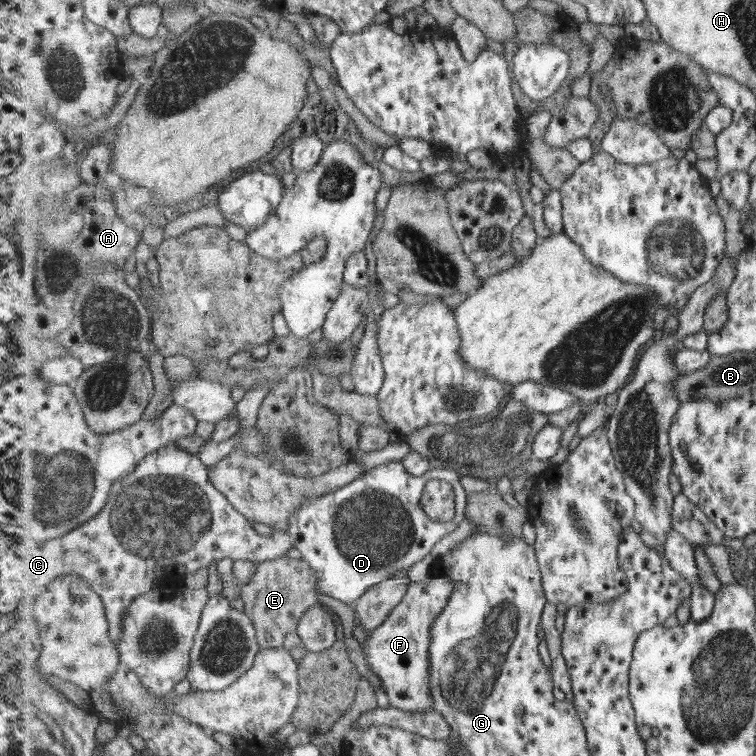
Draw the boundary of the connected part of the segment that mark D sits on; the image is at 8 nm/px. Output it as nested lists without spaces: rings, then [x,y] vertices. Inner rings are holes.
[[[403,461],[389,462],[365,472],[363,476],[357,477],[335,492],[328,492],[319,498],[308,498],[304,504],[299,504],[300,508],[290,516],[288,532],[295,542],[295,549],[317,571],[322,593],[354,607],[371,586],[391,580],[397,574],[409,572],[413,564],[421,562],[427,554],[430,554],[441,538],[455,532],[463,522],[463,518],[467,517],[468,502],[470,496],[465,492],[457,471],[445,468],[431,469],[419,476],[412,475]],[[433,479],[443,479],[454,486],[457,509],[456,517],[451,522],[441,522],[431,518],[421,506],[420,500],[426,484]]]

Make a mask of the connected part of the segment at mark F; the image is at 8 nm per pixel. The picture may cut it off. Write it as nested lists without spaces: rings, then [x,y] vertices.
[[[439,576],[410,583],[408,588],[401,605],[391,612],[391,616],[379,628],[368,632],[361,646],[372,672],[382,680],[391,706],[411,712],[427,712],[435,706],[429,680],[432,668],[432,628],[443,615],[456,588],[455,582],[451,584],[449,578]]]

